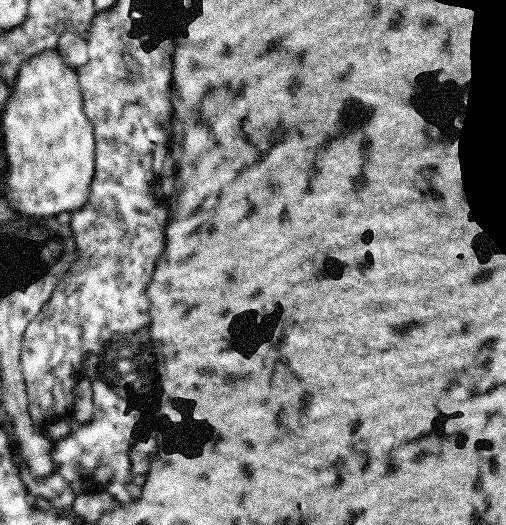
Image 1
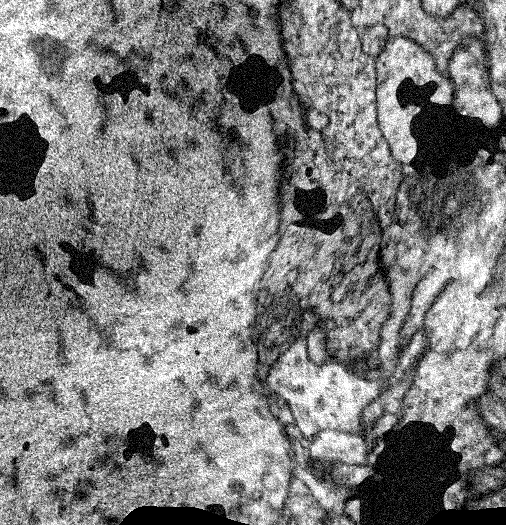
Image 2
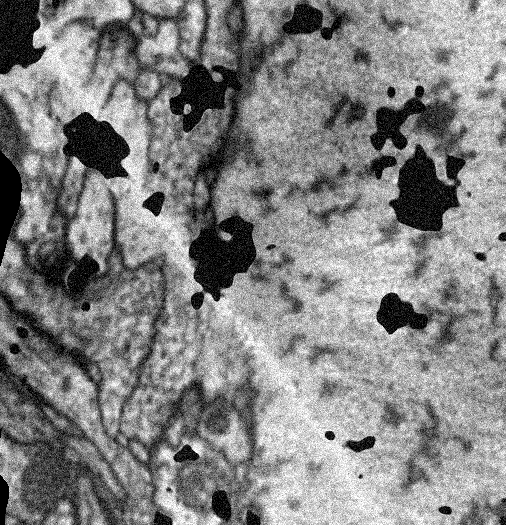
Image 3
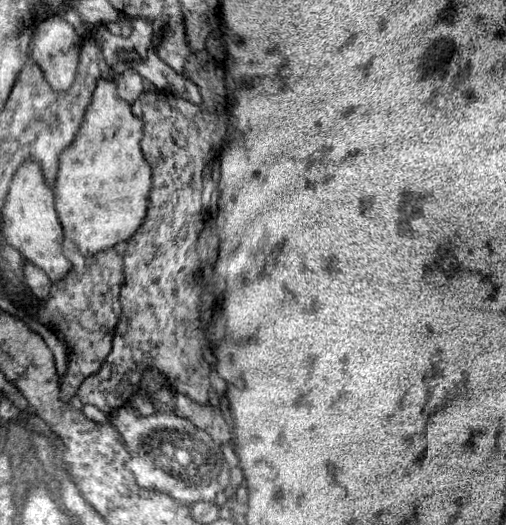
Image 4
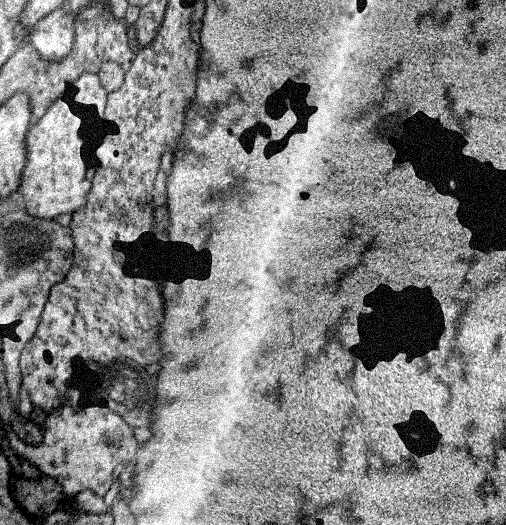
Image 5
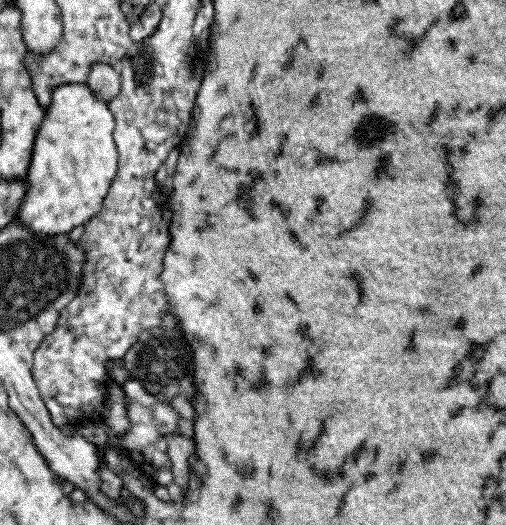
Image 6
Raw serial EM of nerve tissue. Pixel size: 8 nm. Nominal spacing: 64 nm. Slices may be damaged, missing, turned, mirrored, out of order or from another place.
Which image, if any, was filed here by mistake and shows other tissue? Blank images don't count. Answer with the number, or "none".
none

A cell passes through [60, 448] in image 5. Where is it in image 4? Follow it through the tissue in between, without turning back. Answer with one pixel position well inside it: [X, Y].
[181, 459]

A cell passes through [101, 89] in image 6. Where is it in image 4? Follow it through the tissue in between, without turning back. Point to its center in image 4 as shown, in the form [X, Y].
[130, 84]

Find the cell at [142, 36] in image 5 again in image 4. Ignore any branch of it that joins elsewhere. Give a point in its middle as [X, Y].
[169, 34]

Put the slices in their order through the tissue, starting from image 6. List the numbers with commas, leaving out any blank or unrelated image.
6, 1, 2, 5, 3, 4

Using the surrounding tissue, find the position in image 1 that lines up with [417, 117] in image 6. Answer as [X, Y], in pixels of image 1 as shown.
[393, 107]

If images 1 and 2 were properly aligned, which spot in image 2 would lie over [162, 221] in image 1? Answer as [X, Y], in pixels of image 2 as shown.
[289, 158]

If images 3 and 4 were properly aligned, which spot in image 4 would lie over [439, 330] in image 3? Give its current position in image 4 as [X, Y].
[437, 289]

